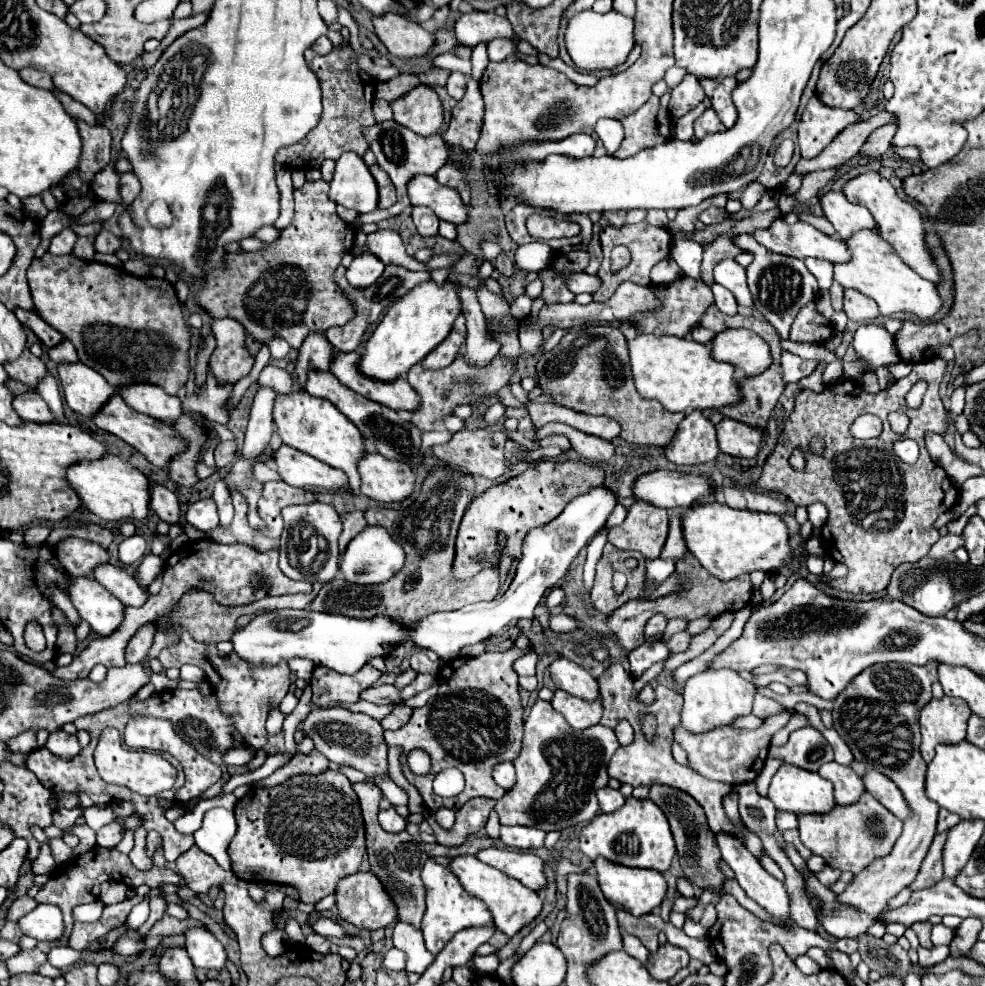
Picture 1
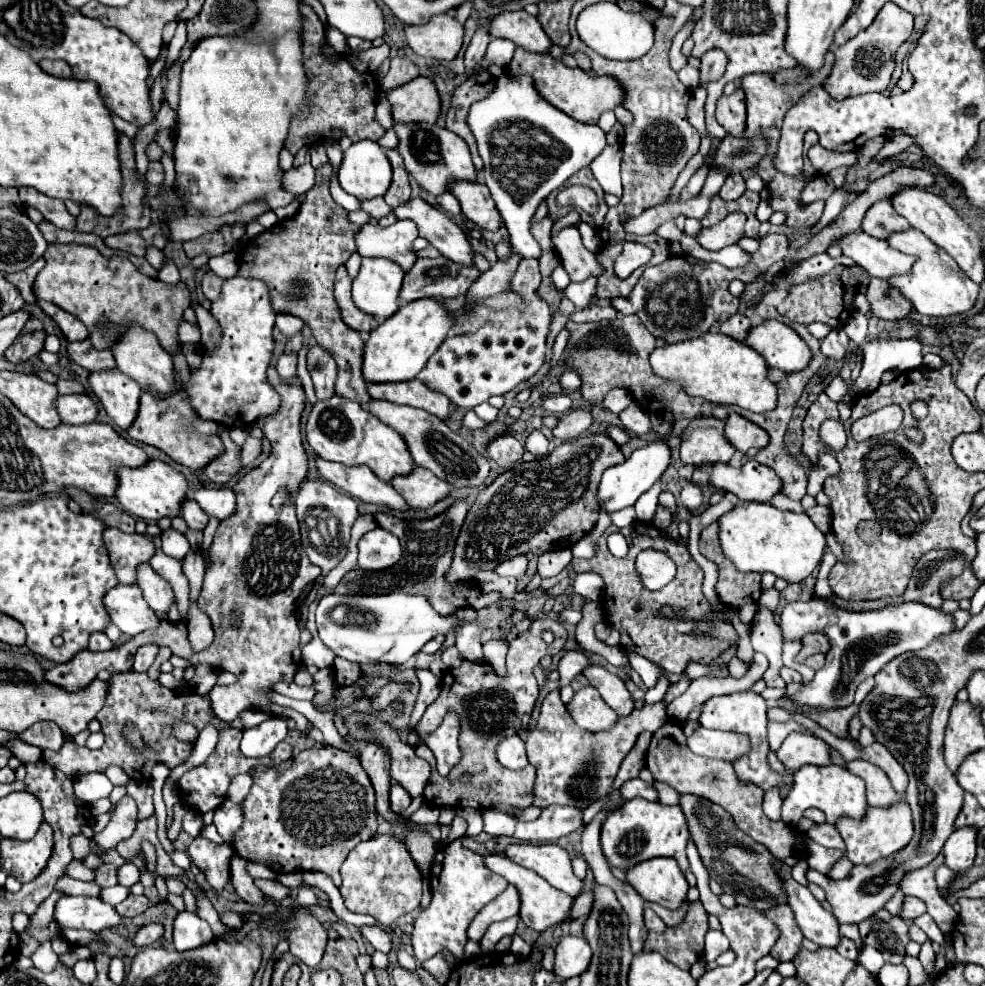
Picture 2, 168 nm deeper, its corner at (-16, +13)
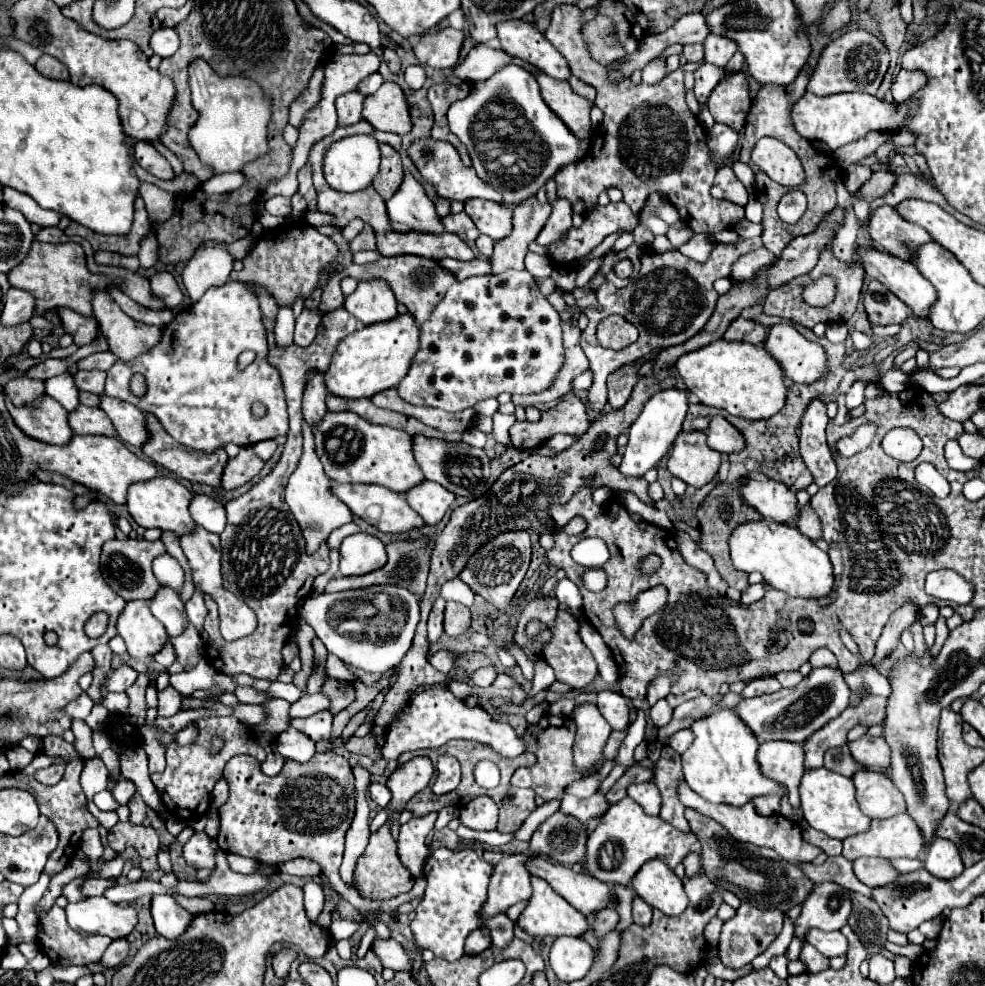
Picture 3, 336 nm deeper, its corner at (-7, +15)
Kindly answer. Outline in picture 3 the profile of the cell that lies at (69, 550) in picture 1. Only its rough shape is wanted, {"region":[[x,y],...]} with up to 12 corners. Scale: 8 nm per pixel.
{"region":[[109,539],[105,581],[125,599],[159,587],[151,563],[163,541]]}

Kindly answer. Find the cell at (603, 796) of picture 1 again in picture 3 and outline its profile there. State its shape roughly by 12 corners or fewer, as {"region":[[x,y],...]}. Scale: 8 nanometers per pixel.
{"region":[[653,781],[627,787],[647,815],[659,815],[659,789]]}

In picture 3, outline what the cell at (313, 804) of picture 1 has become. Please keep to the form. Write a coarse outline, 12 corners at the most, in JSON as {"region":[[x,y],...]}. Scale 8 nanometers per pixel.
{"region":[[345,757],[227,761],[217,845],[339,877],[355,817]]}

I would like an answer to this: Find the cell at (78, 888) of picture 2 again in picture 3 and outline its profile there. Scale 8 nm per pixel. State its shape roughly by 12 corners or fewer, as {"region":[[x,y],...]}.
{"region":[[87,879],[81,891],[101,895],[105,887],[111,887],[107,879]]}

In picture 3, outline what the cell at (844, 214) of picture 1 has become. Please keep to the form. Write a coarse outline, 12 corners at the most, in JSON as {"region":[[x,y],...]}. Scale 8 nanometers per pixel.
{"region":[[889,205],[877,207],[867,231],[877,249],[903,257],[931,241]]}

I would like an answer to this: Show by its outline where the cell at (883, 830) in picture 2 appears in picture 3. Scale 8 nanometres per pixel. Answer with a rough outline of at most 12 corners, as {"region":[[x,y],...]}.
{"region":[[907,813],[843,839],[843,857],[917,859],[925,841]]}

